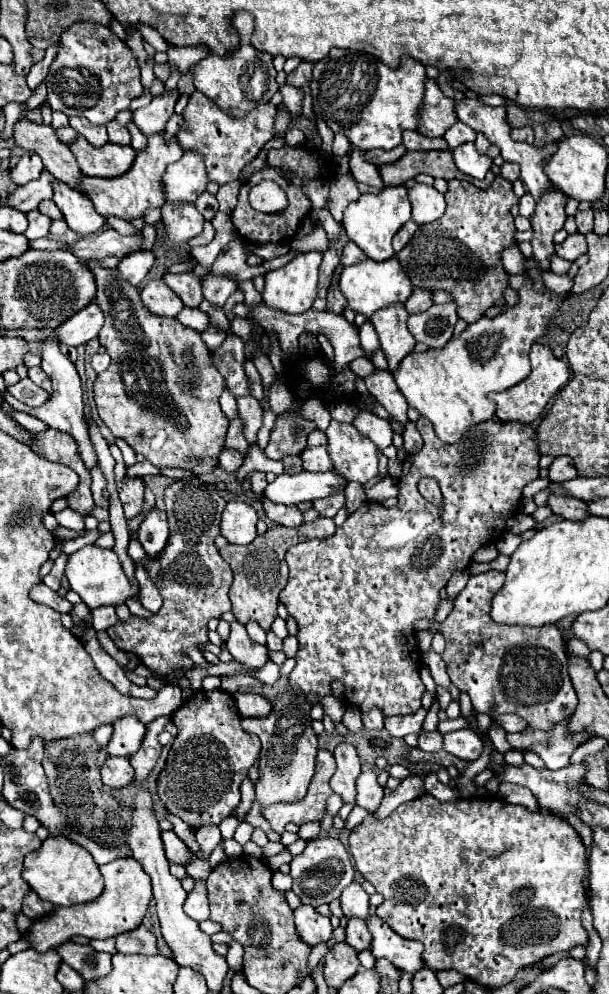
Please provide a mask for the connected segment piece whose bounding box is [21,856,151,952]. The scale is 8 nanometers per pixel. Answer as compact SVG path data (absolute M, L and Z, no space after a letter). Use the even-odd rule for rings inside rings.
M131 856L103 864L99 866L99 870L105 876L105 890L99 898L69 908L53 908L53 912L45 914L45 918L31 920L31 928L27 930L27 934L21 934L21 940L29 942L37 952L47 952L79 934L87 938L111 938L121 932L135 930L141 924L141 918L145 916L147 904L151 900L149 874Z

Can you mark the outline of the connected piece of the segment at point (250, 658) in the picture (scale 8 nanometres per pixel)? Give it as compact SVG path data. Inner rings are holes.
M231 622L231 634L229 634L225 646L231 652L231 656L235 660L239 660L241 664L245 664L249 670L257 670L269 660L267 648L261 644L255 644L247 636L247 630L241 622Z

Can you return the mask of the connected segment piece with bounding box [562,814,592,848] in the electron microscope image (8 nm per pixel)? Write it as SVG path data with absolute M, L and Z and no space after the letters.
M565 814L562 816L569 824L578 832L582 838L584 845L589 848L592 844L592 830L587 826L576 814Z

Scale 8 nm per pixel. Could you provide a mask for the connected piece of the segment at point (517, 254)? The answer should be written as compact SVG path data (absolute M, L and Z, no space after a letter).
M517 244L503 252L503 264L509 274L523 274L525 272L525 256Z

